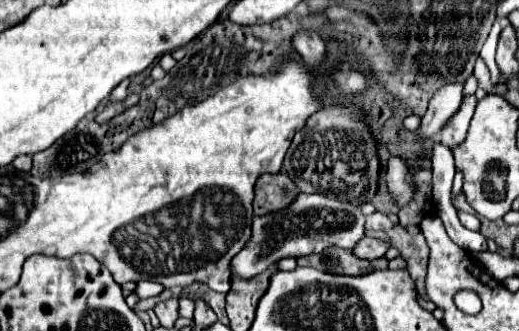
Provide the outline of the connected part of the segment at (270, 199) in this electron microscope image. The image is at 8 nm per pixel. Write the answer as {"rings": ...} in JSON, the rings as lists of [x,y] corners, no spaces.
{"rings":[[[264,174],[256,182],[256,198],[254,198],[254,214],[274,214],[278,210],[288,208],[300,190],[286,174]]]}

